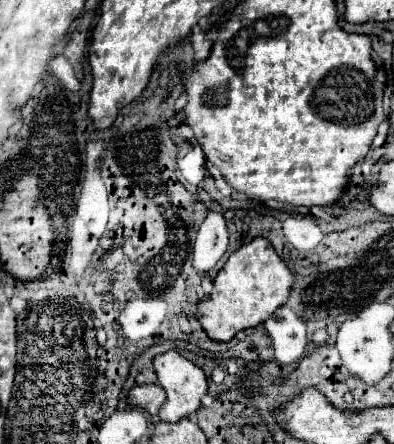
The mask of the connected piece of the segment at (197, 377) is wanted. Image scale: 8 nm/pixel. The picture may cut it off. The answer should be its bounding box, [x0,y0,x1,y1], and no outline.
[152,350,208,422]

